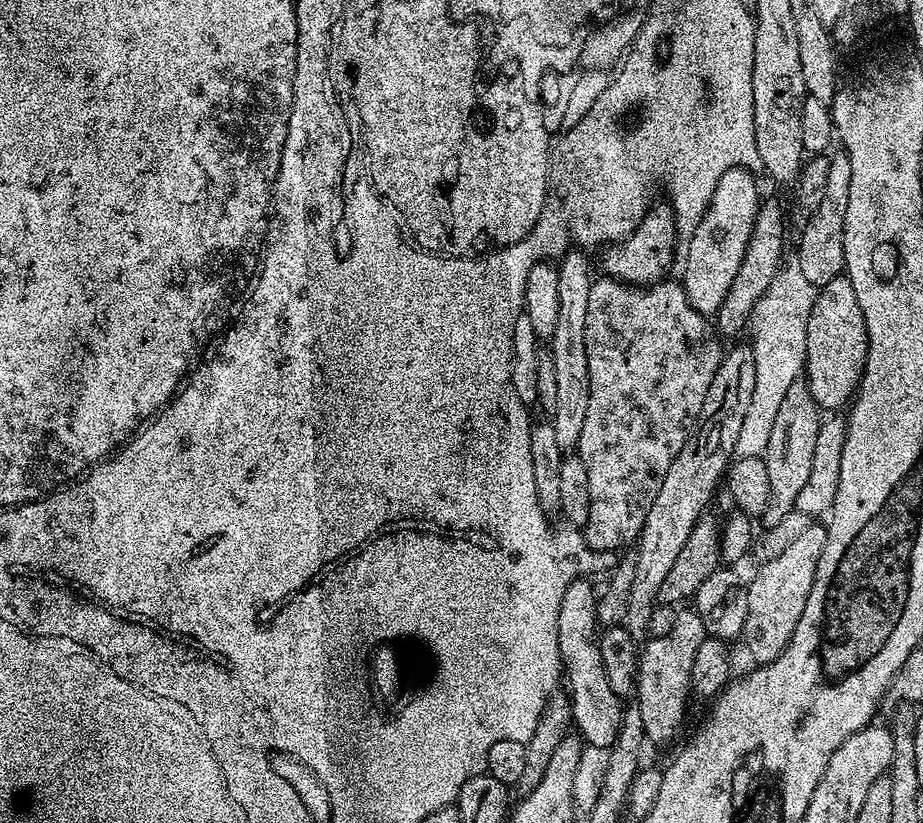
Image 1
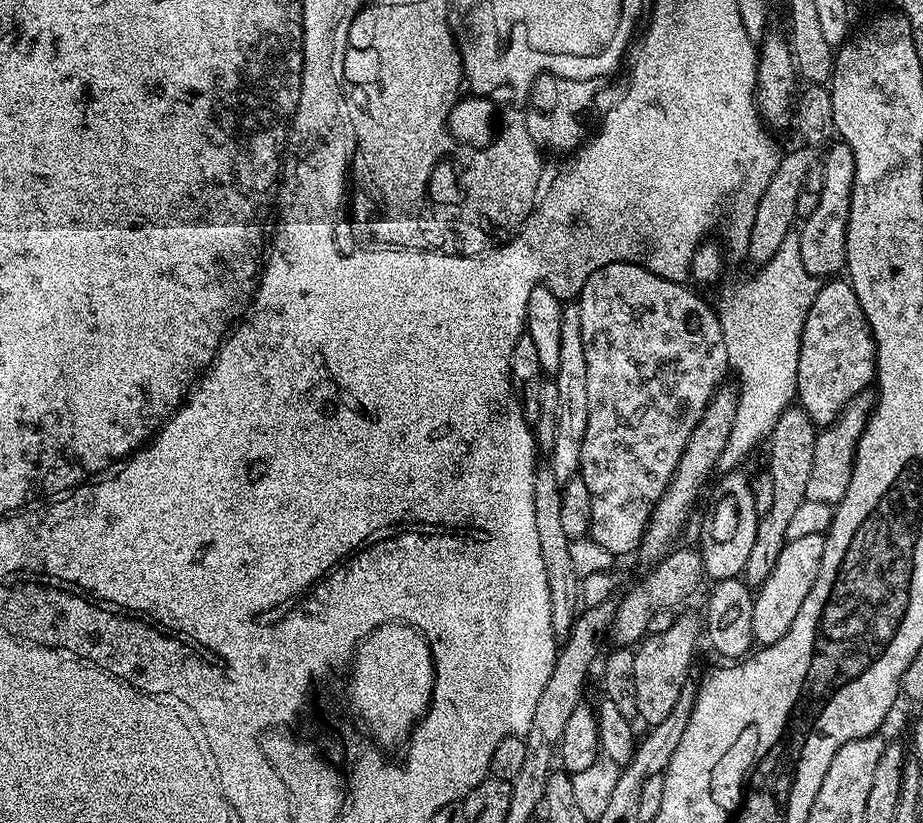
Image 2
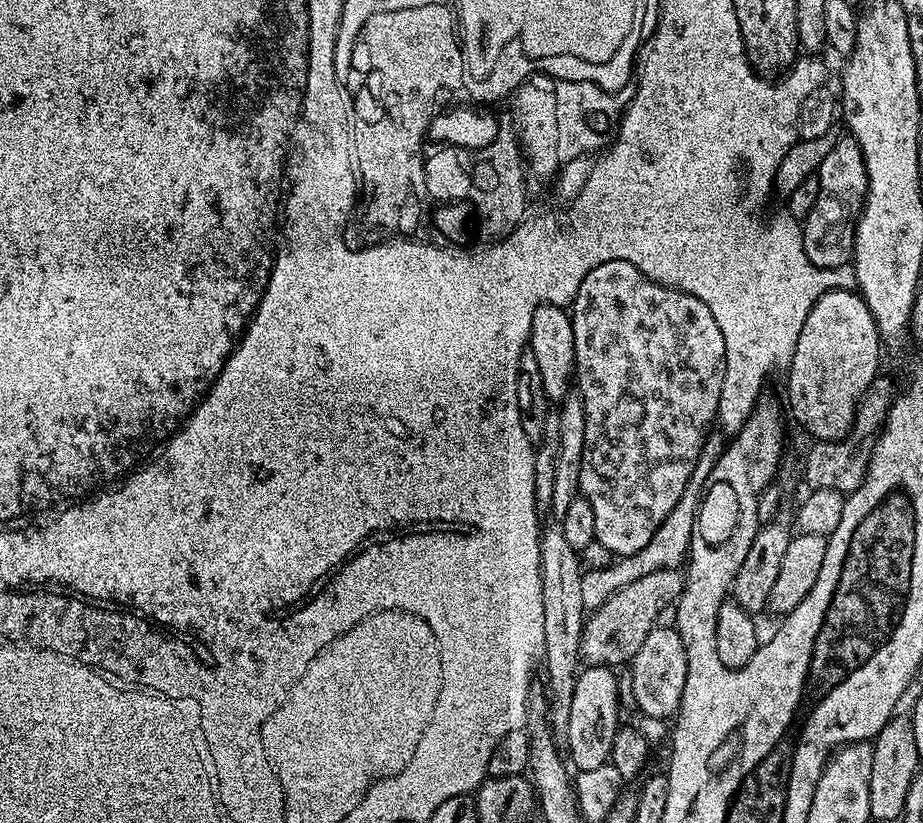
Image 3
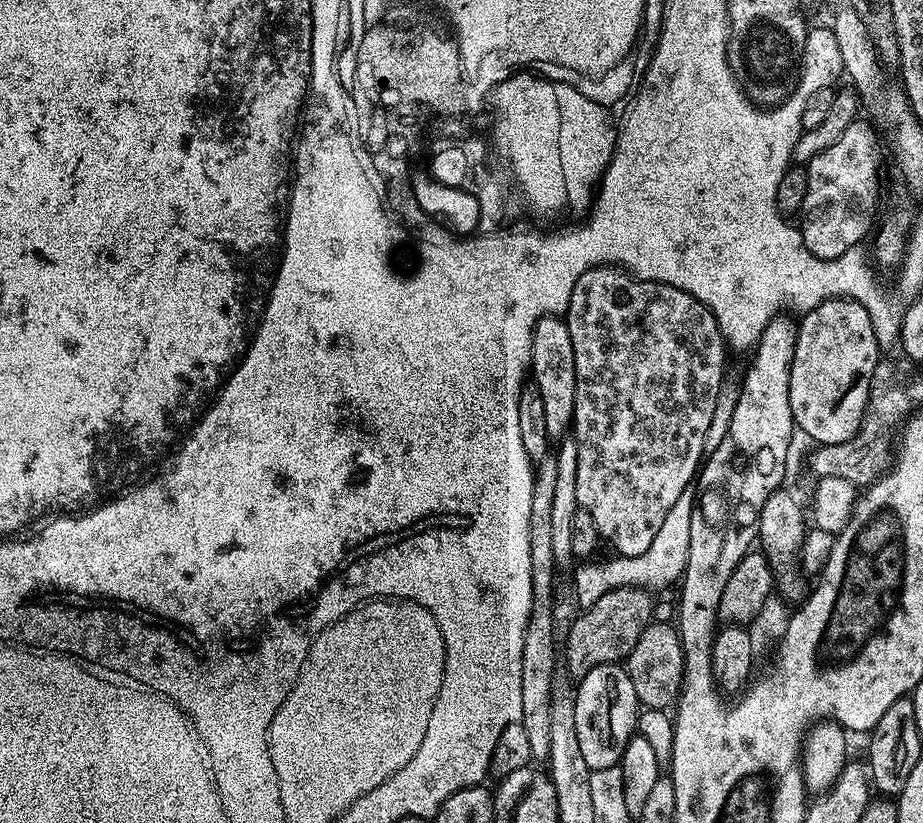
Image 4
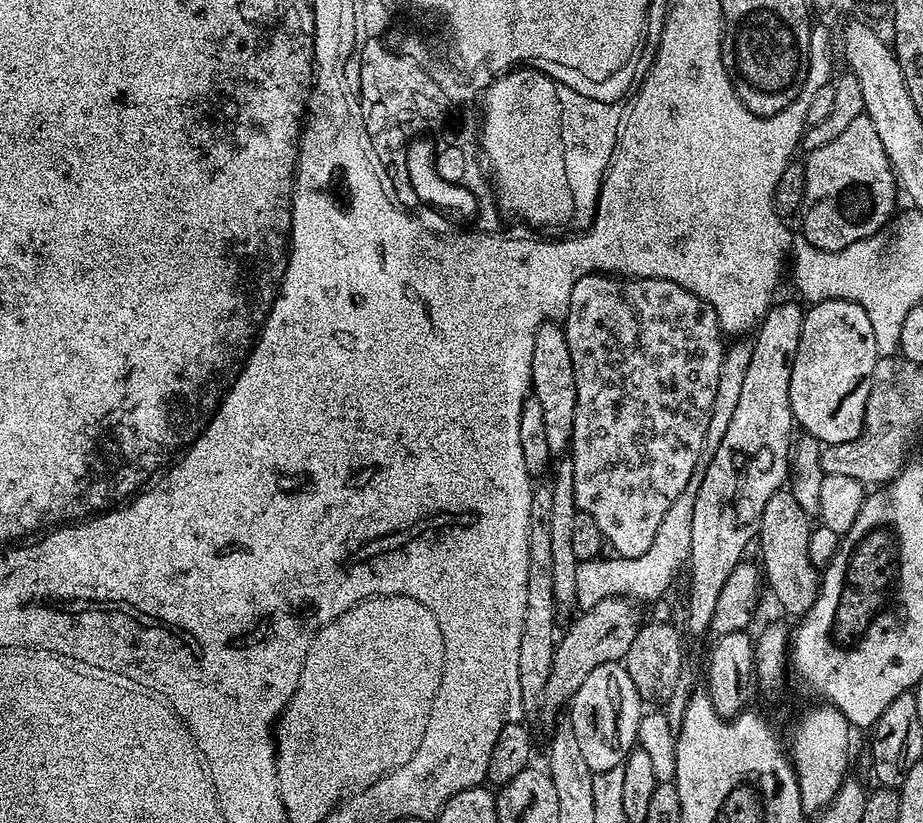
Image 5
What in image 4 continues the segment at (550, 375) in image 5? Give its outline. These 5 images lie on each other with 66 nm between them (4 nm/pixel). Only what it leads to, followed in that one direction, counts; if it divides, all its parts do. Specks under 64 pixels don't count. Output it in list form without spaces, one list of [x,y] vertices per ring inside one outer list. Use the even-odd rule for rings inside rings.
[[[559,315],[544,316],[532,331],[532,362],[530,365],[531,383],[538,386],[538,391],[542,394],[546,417],[546,430],[549,437],[560,438],[565,435],[564,431],[569,431],[572,425],[572,415],[574,414],[574,402],[576,401],[576,371],[574,370],[574,342],[570,342],[570,330],[567,319]]]

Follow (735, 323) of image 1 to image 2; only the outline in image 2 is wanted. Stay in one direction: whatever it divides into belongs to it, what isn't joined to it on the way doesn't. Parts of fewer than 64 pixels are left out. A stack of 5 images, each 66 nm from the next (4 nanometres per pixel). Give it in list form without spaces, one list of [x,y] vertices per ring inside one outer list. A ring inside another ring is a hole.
[[[796,148],[793,152],[785,151],[778,162],[778,170],[774,170],[774,178],[770,178],[770,186],[762,190],[762,198],[758,198],[758,210],[752,219],[752,229],[746,255],[756,263],[763,266],[774,254],[778,254],[778,246],[787,237],[797,223],[796,207],[798,206],[798,194],[802,194],[806,174],[810,174],[812,168],[817,167],[818,152],[812,148]]]

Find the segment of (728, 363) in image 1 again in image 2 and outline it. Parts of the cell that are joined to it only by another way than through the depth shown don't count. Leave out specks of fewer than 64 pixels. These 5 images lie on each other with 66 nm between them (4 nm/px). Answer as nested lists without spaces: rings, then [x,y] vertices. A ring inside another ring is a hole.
[[[728,387],[718,388],[708,403],[698,426],[687,440],[686,450],[683,451],[682,458],[679,459],[678,466],[675,467],[674,478],[671,479],[666,493],[659,499],[654,513],[650,516],[650,522],[647,523],[643,538],[640,539],[640,547],[636,551],[646,566],[657,563],[671,551],[672,542],[687,522],[690,510],[704,482],[709,474],[715,471],[716,462],[729,440],[730,429],[734,424],[734,414],[737,412],[737,391],[733,387],[732,389]]]

